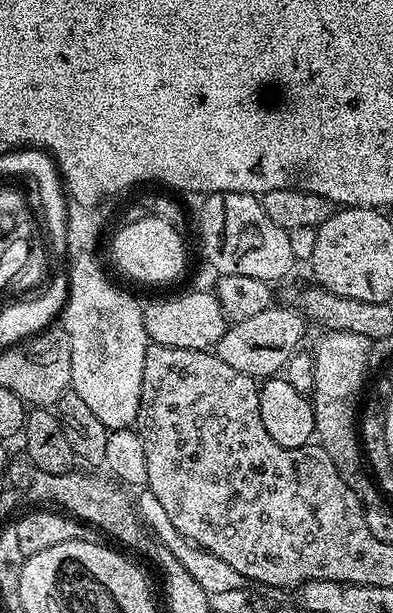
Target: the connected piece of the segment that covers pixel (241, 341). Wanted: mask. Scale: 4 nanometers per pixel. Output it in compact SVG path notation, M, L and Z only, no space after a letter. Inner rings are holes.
M265 306L258 314L254 314L254 318L238 320L225 327L214 351L218 358L222 358L222 362L226 362L226 366L234 366L234 370L242 370L253 378L272 378L283 373L288 359L301 347L300 339L304 336L306 320L295 307L272 307Z

